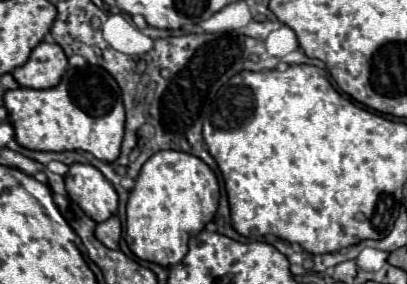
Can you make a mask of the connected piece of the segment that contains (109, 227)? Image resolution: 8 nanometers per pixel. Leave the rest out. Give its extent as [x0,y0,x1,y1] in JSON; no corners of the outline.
[95,215,121,249]

